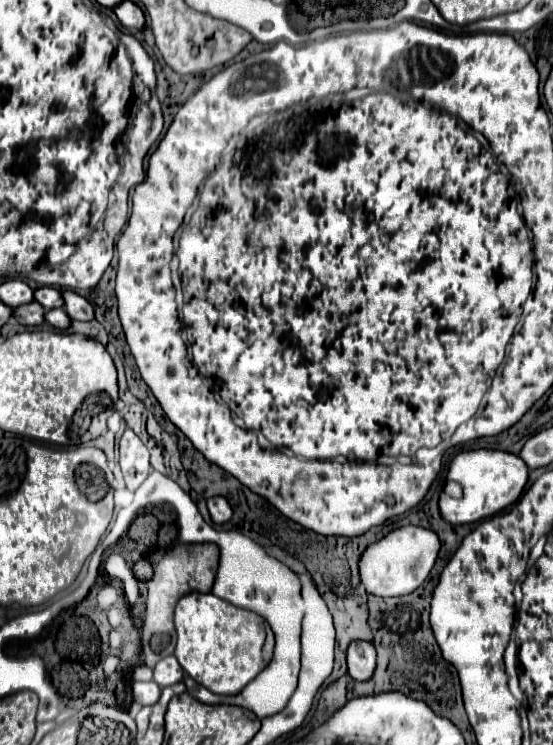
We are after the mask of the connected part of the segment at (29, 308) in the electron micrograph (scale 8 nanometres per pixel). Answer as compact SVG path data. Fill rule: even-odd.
M31 302L31 304L15 308L13 316L17 316L17 320L23 326L39 326L39 324L45 322L45 310L39 302Z

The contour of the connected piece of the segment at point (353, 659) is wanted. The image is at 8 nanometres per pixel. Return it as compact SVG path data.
M353 640L347 648L349 676L355 680L369 680L375 670L375 648L371 642Z

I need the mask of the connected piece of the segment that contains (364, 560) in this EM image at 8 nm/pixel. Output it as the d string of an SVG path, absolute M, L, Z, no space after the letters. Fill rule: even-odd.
M401 526L363 550L363 554L359 556L359 578L367 594L373 596L391 598L411 594L429 576L439 548L441 542L433 530L421 526Z

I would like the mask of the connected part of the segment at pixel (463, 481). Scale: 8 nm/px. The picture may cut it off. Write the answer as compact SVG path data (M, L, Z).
M487 448L463 450L451 460L447 472L447 480L457 482L463 490L463 496L453 498L443 492L439 496L439 512L449 524L471 524L489 518L501 512L503 508L511 506L521 496L521 488L527 482L527 472L529 468L523 460L519 460L517 454Z

